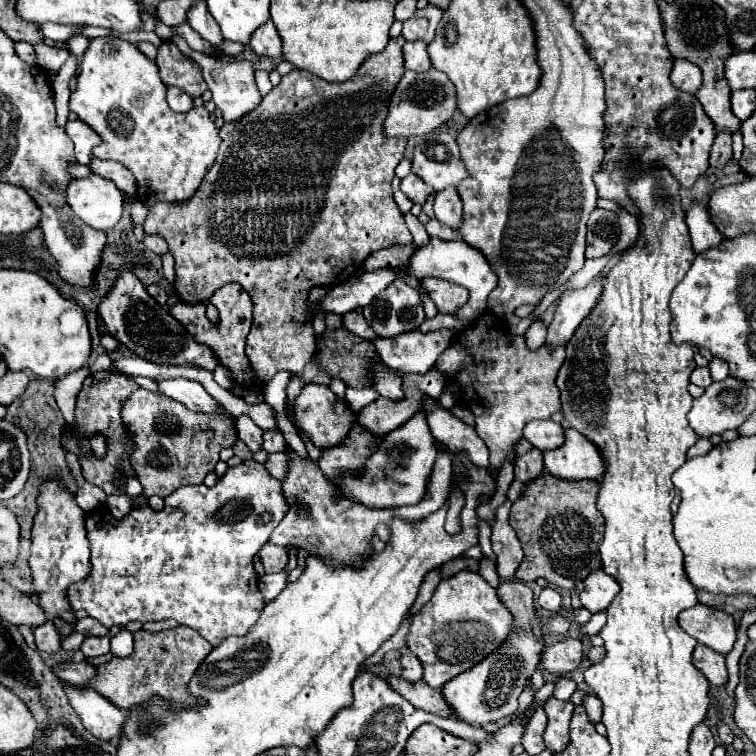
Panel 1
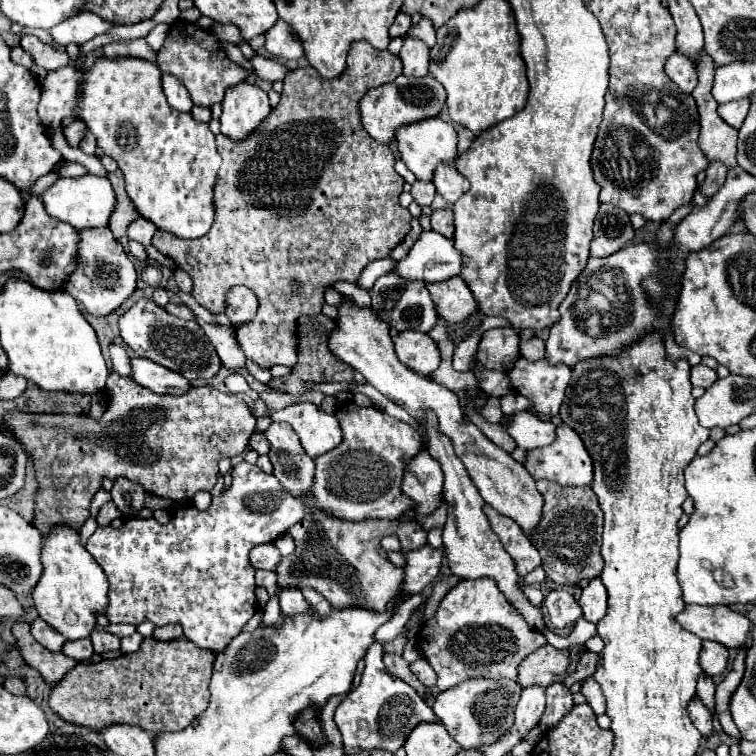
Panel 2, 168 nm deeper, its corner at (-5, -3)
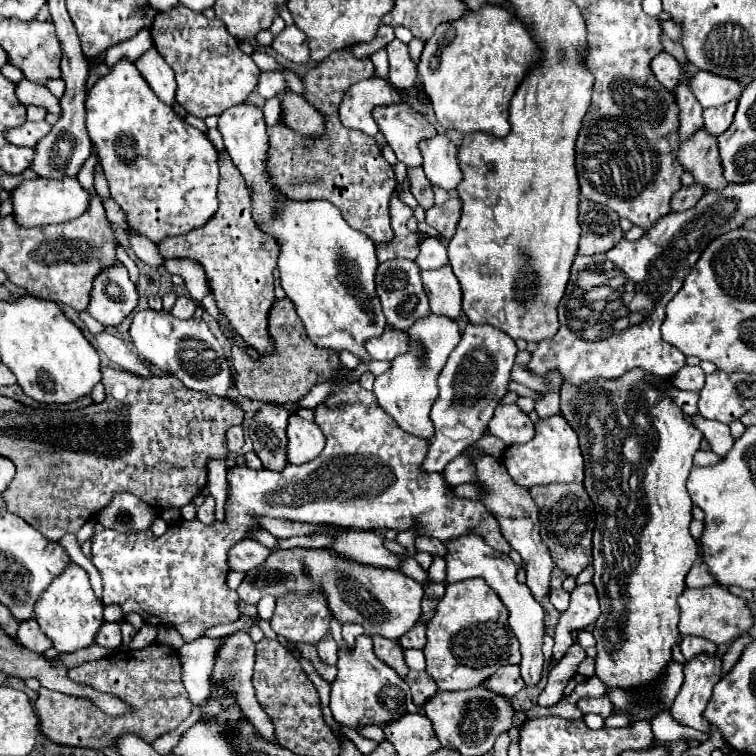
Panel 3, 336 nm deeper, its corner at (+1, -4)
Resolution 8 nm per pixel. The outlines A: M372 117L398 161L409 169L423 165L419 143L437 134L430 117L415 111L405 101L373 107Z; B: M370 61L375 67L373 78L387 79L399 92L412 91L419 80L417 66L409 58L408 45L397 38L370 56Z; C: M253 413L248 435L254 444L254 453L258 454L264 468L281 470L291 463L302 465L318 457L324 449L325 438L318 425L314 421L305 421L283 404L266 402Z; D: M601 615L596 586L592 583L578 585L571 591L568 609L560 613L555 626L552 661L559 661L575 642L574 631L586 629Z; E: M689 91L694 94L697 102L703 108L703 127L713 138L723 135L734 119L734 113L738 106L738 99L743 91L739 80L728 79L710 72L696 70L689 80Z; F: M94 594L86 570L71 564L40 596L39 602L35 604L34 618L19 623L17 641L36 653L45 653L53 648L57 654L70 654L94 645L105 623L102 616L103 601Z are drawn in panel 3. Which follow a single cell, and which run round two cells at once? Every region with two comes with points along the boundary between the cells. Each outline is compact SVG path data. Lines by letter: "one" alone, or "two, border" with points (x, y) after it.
A: one
B: two, border (385, 48), (388, 63), (387, 78)
C: two, border (293, 413), (288, 417), (285, 428), (286, 443), (284, 453), (289, 463)
D: one
E: two, border (736, 100), (733, 98), (723, 104), (703, 109)
F: two, border (35, 618), (39, 629), (48, 639), (51, 647)

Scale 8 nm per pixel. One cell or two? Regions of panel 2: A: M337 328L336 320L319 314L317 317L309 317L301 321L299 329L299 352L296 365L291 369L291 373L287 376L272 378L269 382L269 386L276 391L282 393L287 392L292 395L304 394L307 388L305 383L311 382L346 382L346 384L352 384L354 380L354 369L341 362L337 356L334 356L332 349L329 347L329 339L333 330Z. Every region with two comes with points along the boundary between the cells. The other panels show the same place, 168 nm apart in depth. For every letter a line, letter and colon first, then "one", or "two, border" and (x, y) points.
A: one

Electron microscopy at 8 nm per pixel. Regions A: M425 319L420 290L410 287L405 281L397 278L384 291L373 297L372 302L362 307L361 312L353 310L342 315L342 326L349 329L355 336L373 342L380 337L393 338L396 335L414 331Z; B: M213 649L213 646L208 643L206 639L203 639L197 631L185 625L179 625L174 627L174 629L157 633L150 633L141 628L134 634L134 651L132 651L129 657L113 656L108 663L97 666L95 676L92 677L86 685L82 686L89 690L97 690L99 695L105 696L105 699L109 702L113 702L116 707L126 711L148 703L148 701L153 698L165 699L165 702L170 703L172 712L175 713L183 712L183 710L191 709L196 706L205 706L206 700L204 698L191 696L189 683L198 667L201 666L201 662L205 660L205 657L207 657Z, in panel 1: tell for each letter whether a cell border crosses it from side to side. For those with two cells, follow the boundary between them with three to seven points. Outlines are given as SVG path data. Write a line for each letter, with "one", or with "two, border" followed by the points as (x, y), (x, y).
A: two, border (361, 311), (365, 322), (378, 337)
B: one

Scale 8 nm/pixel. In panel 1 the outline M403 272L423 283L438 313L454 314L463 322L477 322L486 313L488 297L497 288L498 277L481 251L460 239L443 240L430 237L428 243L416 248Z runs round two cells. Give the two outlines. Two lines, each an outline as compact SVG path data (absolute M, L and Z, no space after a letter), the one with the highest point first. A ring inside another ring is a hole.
M430 237L428 243L416 248L403 272L423 282L425 278L434 277L462 285L470 291L469 303L454 312L454 317L463 322L477 322L481 314L486 313L488 297L497 288L498 277L489 266L481 251L477 251L460 239L443 240Z
M434 277L425 278L422 283L438 313L454 314L469 303L470 291L462 285Z

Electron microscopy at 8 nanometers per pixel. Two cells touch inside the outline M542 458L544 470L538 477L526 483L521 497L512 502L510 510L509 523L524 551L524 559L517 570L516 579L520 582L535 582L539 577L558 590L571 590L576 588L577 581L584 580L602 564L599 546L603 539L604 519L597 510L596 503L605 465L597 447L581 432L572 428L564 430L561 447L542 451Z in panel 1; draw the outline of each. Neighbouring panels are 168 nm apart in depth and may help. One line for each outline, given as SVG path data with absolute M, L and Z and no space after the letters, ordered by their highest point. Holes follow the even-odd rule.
M572 428L564 430L561 447L542 451L544 470L555 477L569 481L600 480L605 465L600 451L581 432Z
M545 470L526 483L521 497L512 502L509 516L509 523L524 551L517 580L535 582L539 577L558 590L571 590L576 588L577 581L601 567L599 546L604 519L596 507L599 489L600 480L569 481Z

